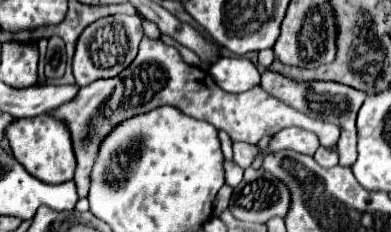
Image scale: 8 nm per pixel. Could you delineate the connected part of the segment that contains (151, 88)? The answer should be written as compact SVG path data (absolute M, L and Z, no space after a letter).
M146 36L142 38L140 52L138 52L136 60L132 62L132 66L128 66L128 70L126 70L126 98L122 92L122 84L124 84L122 80L124 80L124 74L118 78L92 82L92 86L80 88L76 98L72 98L70 102L66 102L54 110L48 110L48 114L52 118L58 118L60 122L64 122L68 126L68 132L72 138L72 148L74 148L76 162L78 162L74 182L76 182L80 198L88 196L90 180L92 180L90 174L92 174L92 166L96 162L100 144L114 130L114 126L122 124L124 120L128 120L132 116L160 108L164 104L170 104L192 118L210 122L214 128L224 130L232 138L232 142L240 140L240 142L256 144L264 136L272 136L278 130L288 128L288 126L298 126L298 128L314 132L322 146L336 144L338 136L340 136L340 128L336 124L308 118L306 114L302 114L302 112L294 110L292 106L280 102L278 98L266 94L260 86L256 86L248 92L242 92L242 94L228 94L228 92L220 90L208 72L204 78L202 68L188 66L180 58L178 50L172 46L166 46L162 40L150 40Z

